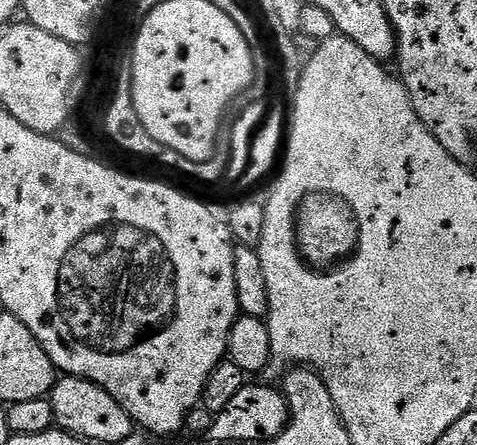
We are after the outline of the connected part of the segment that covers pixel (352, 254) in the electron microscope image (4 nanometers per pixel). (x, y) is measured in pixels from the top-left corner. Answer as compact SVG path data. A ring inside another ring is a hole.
M329 188L305 190L304 198L296 210L296 232L292 237L292 248L300 251L300 257L308 268L332 273L342 265L349 265L358 258L362 250L364 227L356 204L341 192Z

